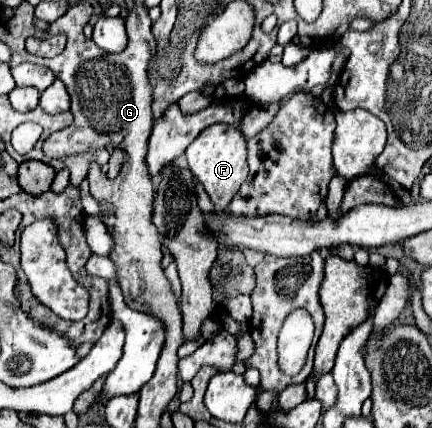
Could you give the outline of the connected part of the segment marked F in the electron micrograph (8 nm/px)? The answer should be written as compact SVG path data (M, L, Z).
M212 124L212 126L208 126L206 130L202 130L202 134L198 134L198 138L186 150L190 170L194 172L198 182L208 192L210 200L220 210L224 210L230 204L230 200L234 198L234 194L240 190L240 186L246 180L246 174L248 174L246 156L248 156L246 138L244 138L242 130L234 124Z

